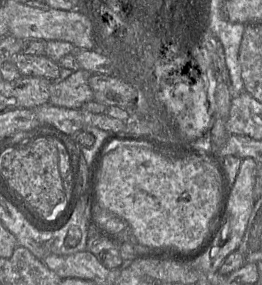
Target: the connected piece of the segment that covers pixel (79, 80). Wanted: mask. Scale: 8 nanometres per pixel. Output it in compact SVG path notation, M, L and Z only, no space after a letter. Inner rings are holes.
M79 69L63 81L51 81L49 104L68 109L80 109L83 104L94 100L94 94L89 85L89 78L94 73Z

